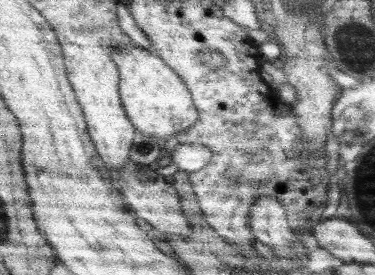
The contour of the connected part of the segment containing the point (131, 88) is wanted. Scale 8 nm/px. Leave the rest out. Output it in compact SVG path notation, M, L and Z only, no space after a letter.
M126 45L114 50L114 64L120 72L120 98L124 111L138 134L167 141L198 120L185 82L154 52Z

